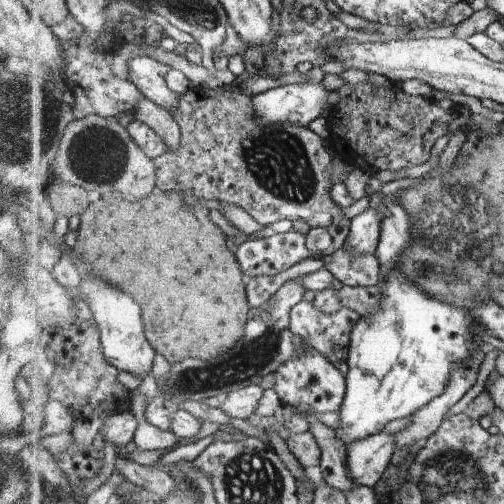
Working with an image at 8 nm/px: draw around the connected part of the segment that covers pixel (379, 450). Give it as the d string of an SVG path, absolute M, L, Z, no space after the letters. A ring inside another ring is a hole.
M379 432L350 442L346 448L346 467L358 486L374 486L392 461L394 434Z

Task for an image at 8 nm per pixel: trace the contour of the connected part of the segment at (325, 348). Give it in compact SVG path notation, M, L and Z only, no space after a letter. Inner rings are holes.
M303 299L295 308L292 308L290 327L296 335L299 335L309 346L316 348L323 356L326 356L346 375L350 369L348 365L350 336L361 317L358 312L347 307L343 307L338 313L327 314L315 307L314 303Z

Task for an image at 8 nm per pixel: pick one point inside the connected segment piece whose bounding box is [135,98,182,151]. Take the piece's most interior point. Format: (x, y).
(158, 118)

